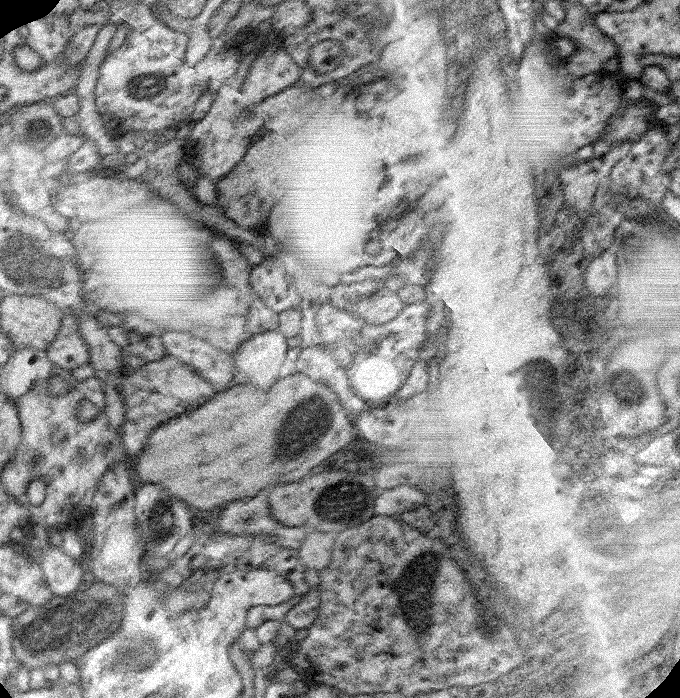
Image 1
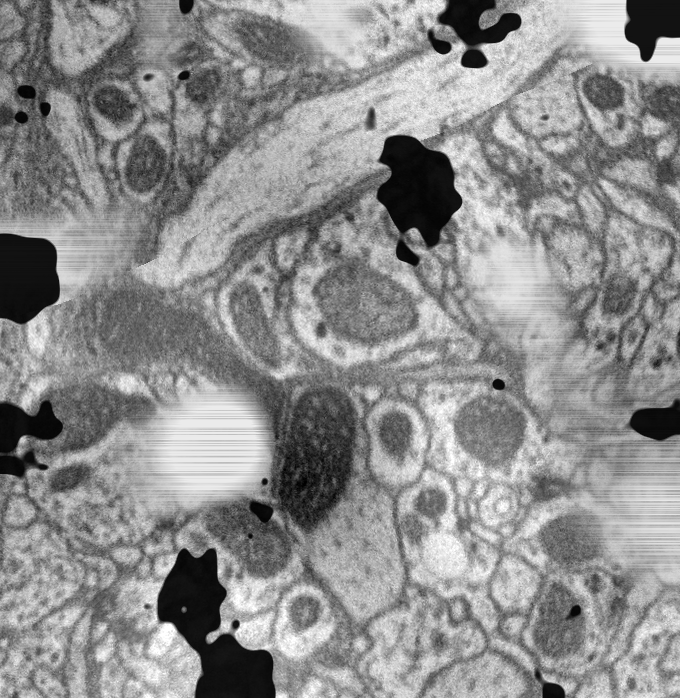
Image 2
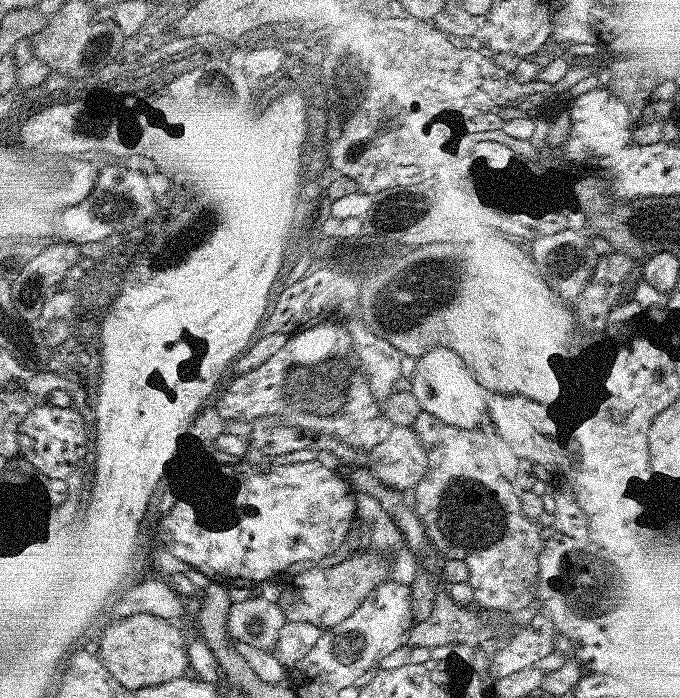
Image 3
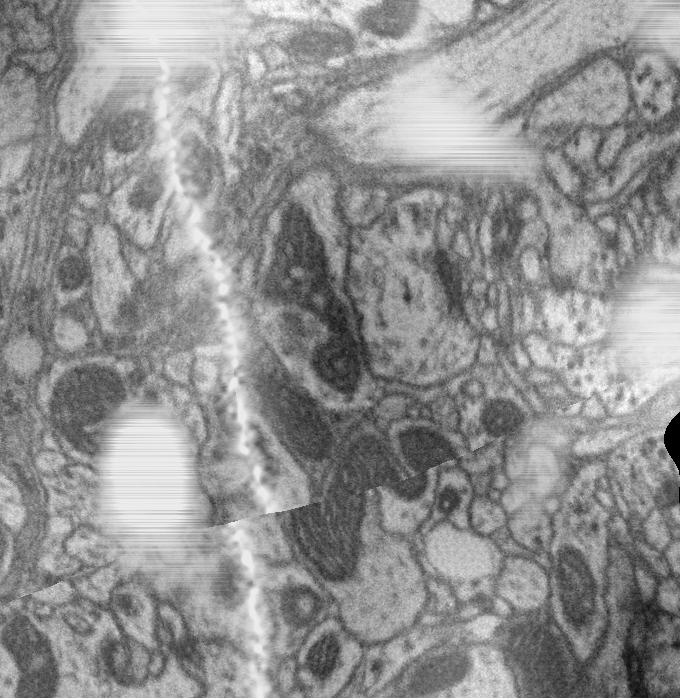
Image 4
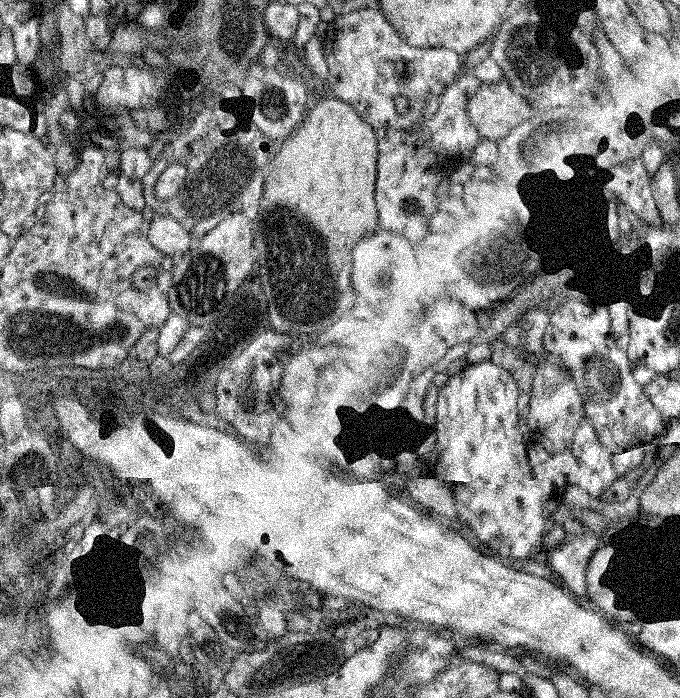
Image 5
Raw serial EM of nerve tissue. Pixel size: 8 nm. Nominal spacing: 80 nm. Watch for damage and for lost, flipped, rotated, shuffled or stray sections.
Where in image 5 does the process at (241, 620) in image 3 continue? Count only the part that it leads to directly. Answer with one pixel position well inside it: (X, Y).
(592, 472)

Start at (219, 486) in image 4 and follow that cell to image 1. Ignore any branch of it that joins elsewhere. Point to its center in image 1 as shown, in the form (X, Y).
(317, 551)

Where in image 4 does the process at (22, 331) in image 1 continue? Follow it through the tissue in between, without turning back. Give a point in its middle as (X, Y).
(523, 584)

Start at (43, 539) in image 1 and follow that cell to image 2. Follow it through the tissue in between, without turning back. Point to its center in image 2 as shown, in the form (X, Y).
(317, 691)

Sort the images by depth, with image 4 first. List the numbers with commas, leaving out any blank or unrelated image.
4, 2, 5, 3, 1

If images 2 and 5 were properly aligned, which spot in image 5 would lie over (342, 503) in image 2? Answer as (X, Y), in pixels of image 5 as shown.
(318, 210)

